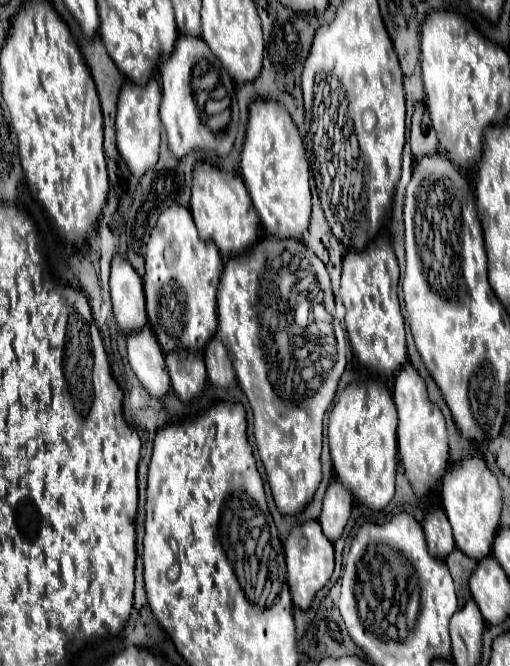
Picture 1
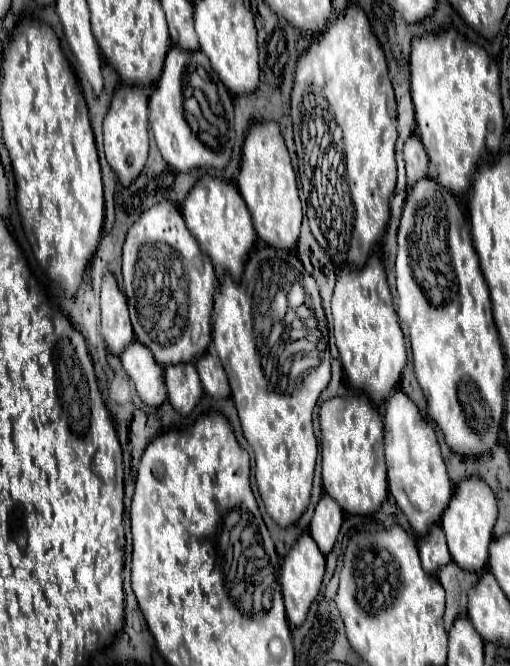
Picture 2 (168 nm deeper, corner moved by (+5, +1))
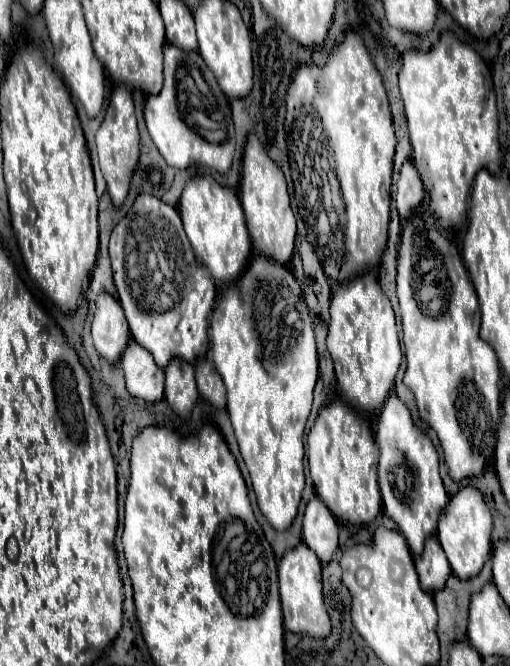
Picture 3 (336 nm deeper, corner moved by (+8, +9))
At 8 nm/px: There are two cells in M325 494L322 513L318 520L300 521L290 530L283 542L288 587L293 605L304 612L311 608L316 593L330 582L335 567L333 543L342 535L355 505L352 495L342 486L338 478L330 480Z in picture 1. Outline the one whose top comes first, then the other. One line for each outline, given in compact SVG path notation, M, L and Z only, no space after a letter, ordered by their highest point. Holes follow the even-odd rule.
M335 477L330 480L325 494L318 523L324 536L331 543L335 543L351 518L355 503L348 489L345 489Z
M318 520L300 521L294 526L283 542L287 579L293 605L301 611L308 612L316 593L330 582L334 571L333 543L324 536Z

